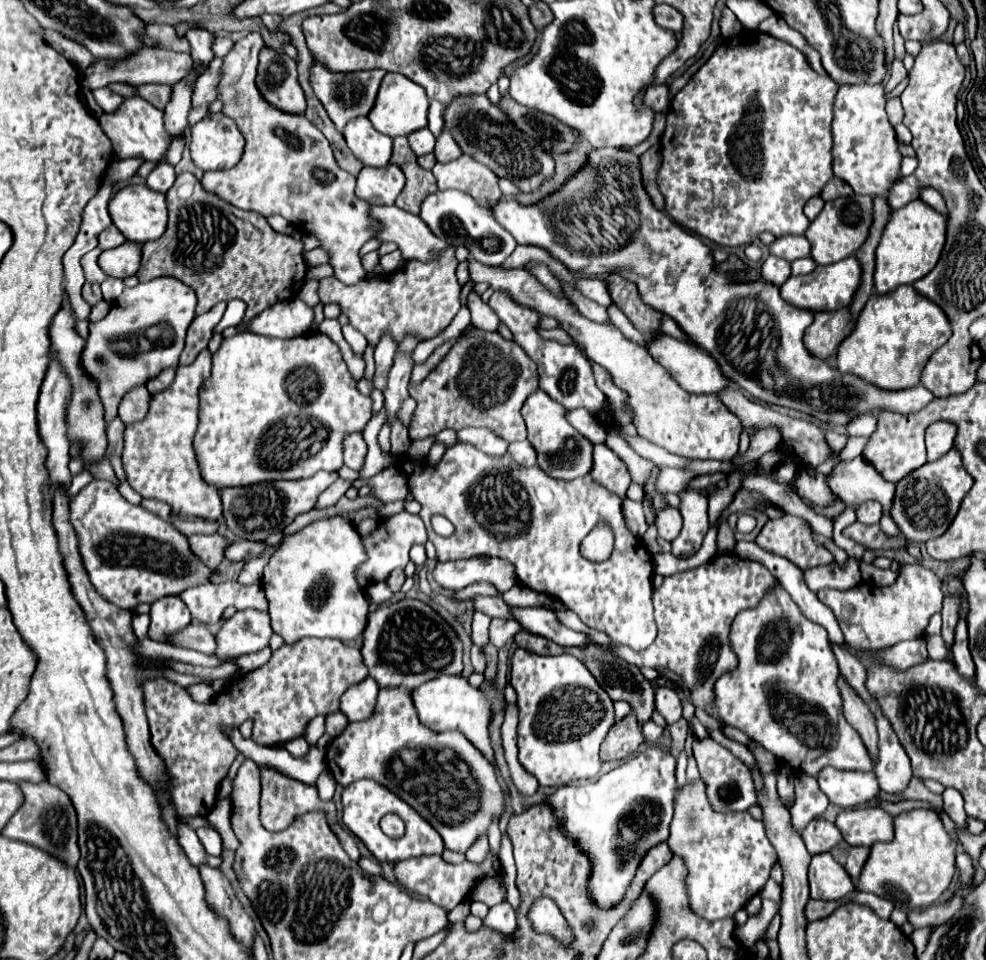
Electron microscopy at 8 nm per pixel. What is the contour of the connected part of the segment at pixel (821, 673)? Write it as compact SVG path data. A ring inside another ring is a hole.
M779 584L773 594L759 602L757 608L737 614L731 624L731 646L739 656L739 666L735 672L721 676L721 680L715 684L717 714L727 726L739 728L751 740L773 752L777 760L787 762L791 768L803 770L811 776L817 776L823 766L861 772L873 768L873 760L869 750L865 750L861 736L845 720L843 698L837 688L839 668L825 628L807 620Z

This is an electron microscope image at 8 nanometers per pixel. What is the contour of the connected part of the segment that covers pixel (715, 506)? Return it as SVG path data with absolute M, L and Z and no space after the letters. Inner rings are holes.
M733 472L733 474L729 476L729 486L723 488L723 490L717 490L717 492L709 498L709 522L711 522L711 526L717 524L717 518L721 516L721 512L731 504L733 494L735 494L735 492L739 490L739 486L741 486L739 478L741 478L741 474L739 474L739 472Z

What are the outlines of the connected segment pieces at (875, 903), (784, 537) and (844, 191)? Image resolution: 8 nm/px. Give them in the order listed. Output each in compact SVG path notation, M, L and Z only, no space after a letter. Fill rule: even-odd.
M857 892L857 894L851 894L851 902L855 904L863 904L867 908L871 908L877 916L881 918L889 918L891 916L891 910L893 910L893 904L889 900L883 900L875 894L867 894L867 892Z
M785 514L777 520L767 520L755 542L775 556L785 556L801 570L833 562L833 554L811 538L809 524L799 516Z
M831 178L825 184L825 188L821 192L821 198L823 200L835 200L839 196L849 196L849 194L853 194L853 188L849 188L849 184L845 184L841 178Z

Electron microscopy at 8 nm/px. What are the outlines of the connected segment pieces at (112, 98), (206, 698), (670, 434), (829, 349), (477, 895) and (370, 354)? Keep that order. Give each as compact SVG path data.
M109 88L93 90L93 98L95 98L95 102L101 106L103 112L113 112L113 110L117 110L117 106L123 102L123 98L121 98L119 94L113 94Z
M207 682L191 684L191 686L187 686L185 690L187 690L187 692L189 692L189 696L191 696L193 700L197 700L197 702L211 702L211 700L213 700L213 696L215 696L215 692L213 692L211 684L207 684Z
M471 260L469 272L473 282L487 282L493 290L509 292L519 304L535 308L543 316L557 318L561 328L567 330L585 348L587 356L601 364L613 376L613 382L629 394L627 406L635 414L633 424L639 436L685 458L731 460L737 454L739 434L743 430L737 416L733 416L733 412L729 412L729 408L725 408L717 396L695 396L685 392L669 376L669 372L665 372L665 368L661 368L647 354L645 348L629 342L613 324L605 326L587 320L573 306L569 306L569 302L549 294L549 290L535 276L529 276L529 272L523 268L503 270Z
M847 308L835 312L817 312L813 324L805 330L803 344L807 352L813 352L813 356L829 360L835 356L837 346L851 330L853 322Z
M499 876L499 880L491 878L491 880L485 880L485 882L477 884L477 888L471 894L471 900L485 902L487 906L499 904L503 898L505 898L505 884L503 884L501 876Z
M367 345L363 358L365 358L365 374L363 374L363 378L371 382L373 380L373 372L375 372L374 348L372 346Z

